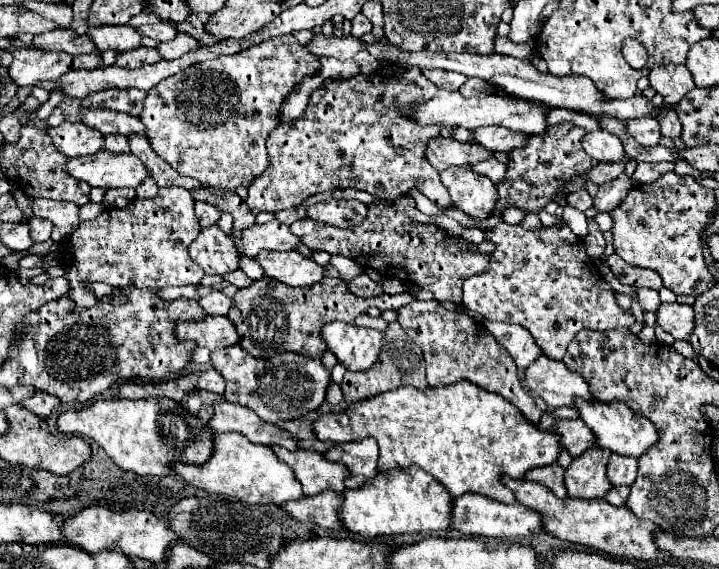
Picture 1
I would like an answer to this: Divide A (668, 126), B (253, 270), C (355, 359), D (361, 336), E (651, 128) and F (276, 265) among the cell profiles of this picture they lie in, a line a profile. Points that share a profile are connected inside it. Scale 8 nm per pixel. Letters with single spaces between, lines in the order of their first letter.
A
B
C D
E
F

